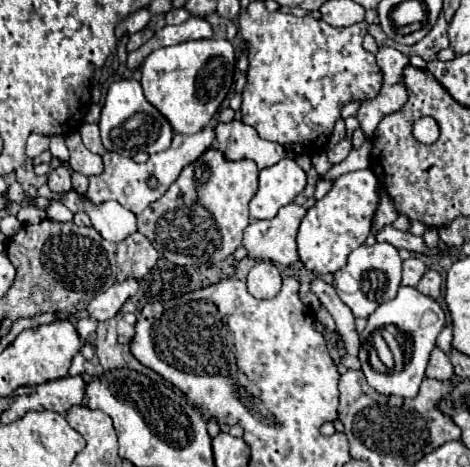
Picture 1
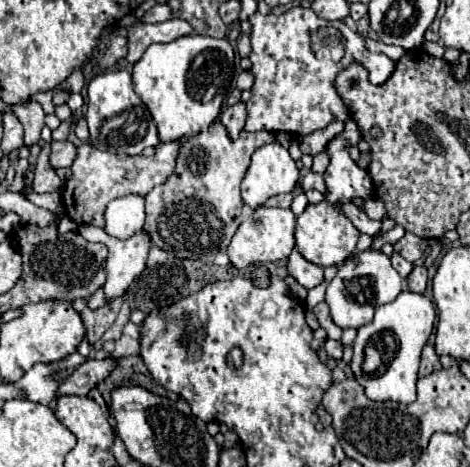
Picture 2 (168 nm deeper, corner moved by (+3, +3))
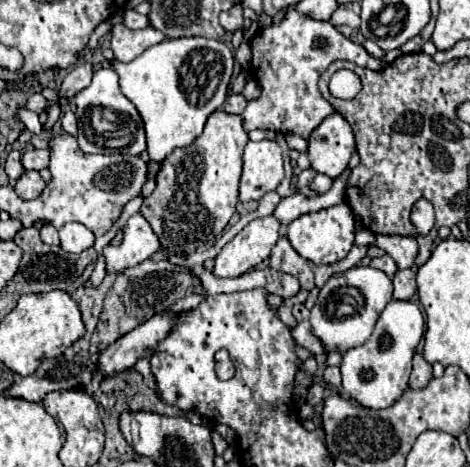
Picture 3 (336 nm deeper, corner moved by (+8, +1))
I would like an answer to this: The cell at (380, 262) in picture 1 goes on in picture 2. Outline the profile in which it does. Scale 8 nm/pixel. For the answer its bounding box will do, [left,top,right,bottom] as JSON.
[325,250,403,330]

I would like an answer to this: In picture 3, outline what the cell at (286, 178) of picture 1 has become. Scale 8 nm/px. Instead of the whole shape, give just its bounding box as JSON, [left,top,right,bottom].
[240,140,284,202]

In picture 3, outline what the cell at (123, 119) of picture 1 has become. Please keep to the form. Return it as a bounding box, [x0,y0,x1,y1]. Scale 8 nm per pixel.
[41,68,146,156]

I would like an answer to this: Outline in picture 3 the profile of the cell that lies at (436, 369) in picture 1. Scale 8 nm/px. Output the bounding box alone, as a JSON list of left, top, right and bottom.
[410,352,432,388]

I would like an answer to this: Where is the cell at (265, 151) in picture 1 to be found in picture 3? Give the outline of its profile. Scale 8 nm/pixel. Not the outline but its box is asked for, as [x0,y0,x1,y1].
[222,94,246,114]

